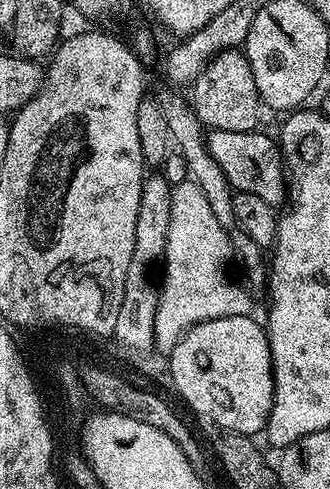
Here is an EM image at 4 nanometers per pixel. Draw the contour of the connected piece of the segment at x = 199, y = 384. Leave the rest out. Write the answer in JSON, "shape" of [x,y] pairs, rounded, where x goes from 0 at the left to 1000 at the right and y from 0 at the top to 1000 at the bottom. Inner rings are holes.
{"shape":[[[694,644],[682,652],[633,652],[591,665],[536,701],[518,724],[527,802],[555,810],[555,820],[591,845],[606,845],[627,861],[667,869],[667,879],[739,890],[794,888],[809,875],[809,859],[827,832],[833,769],[821,740],[821,703],[806,671],[770,656],[761,644]]]}

